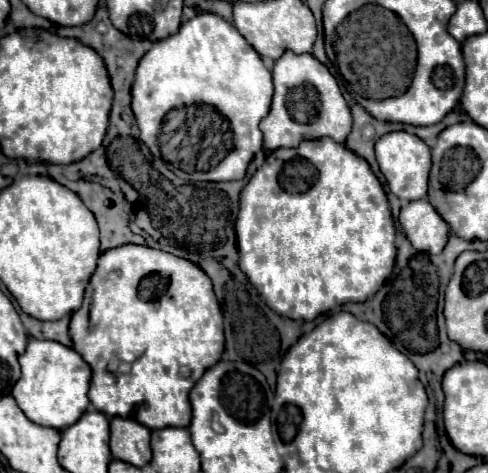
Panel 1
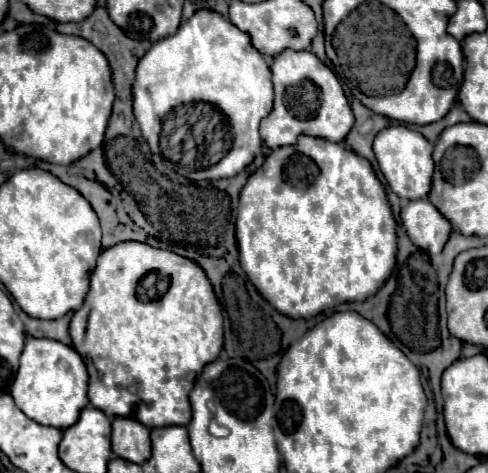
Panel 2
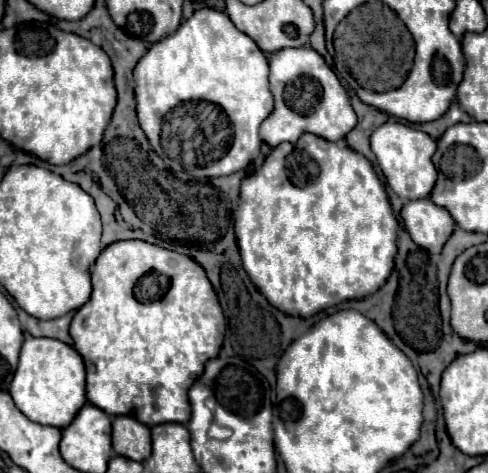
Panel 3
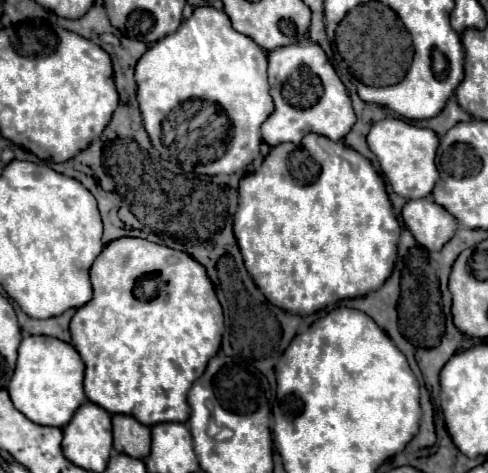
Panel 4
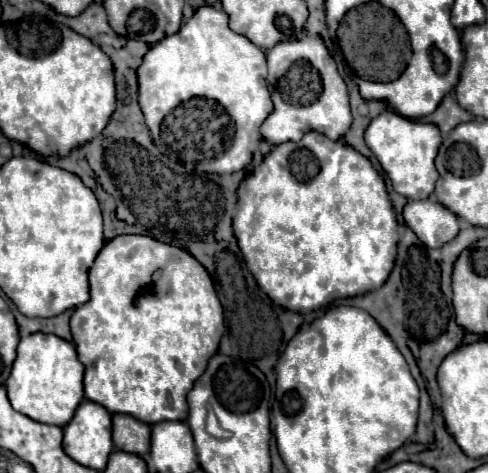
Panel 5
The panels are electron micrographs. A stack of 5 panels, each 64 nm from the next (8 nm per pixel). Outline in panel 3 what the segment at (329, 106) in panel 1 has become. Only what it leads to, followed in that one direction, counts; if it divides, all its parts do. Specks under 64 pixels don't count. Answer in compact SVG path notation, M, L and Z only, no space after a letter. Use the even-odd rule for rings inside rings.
M310 46L284 48L270 56L270 90L276 106L260 124L260 138L272 148L282 142L294 144L304 132L338 142L356 126L356 114L346 90L324 58Z

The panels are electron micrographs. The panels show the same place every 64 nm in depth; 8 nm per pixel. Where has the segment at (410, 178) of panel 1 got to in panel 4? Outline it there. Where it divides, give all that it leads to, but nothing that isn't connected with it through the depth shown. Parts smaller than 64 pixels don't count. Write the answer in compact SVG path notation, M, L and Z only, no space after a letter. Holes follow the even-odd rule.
M384 118L376 124L372 124L372 130L368 134L368 146L376 154L380 168L388 182L392 184L392 190L408 200L418 200L430 196L436 180L436 148L438 148L438 136L428 128L416 128L400 118Z

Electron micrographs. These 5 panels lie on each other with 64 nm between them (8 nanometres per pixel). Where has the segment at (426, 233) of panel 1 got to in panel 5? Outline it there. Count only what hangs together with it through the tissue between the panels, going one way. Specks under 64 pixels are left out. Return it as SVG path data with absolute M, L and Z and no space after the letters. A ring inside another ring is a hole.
M412 200L404 206L404 222L428 248L440 248L450 242L458 230L460 220L434 200Z

